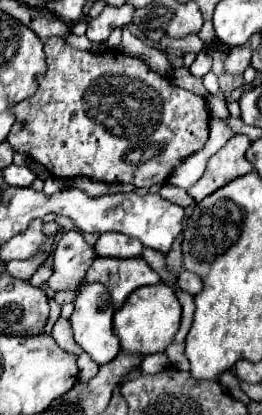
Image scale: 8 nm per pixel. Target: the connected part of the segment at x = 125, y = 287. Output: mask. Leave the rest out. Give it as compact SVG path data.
M95 258L91 268L87 270L85 282L101 282L111 292L115 308L121 308L125 298L141 286L159 284L161 278L149 264L139 258Z

